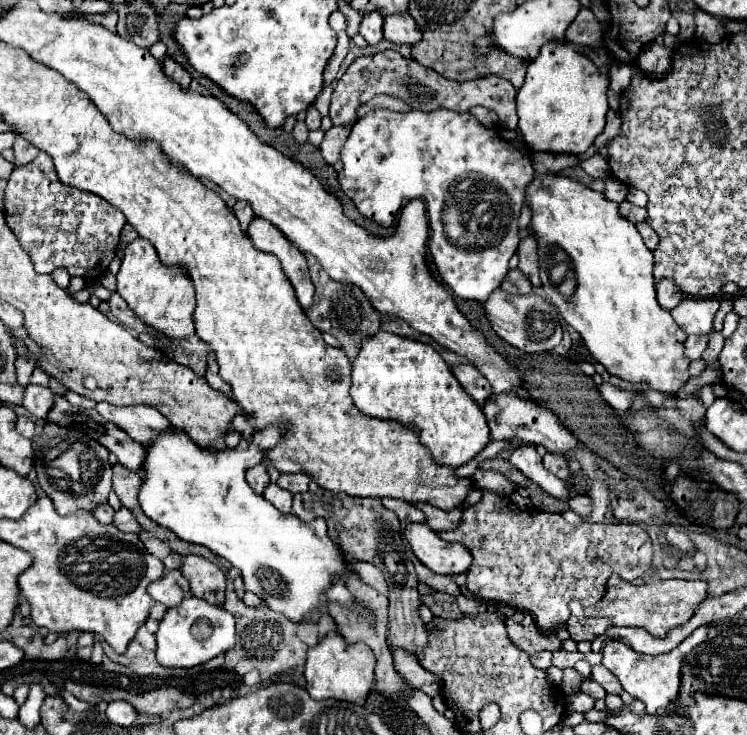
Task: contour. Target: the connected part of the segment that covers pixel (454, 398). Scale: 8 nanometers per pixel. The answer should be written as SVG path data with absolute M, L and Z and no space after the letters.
M378 332L376 336L364 340L360 354L352 362L350 396L362 414L388 422L406 424L406 428L418 434L420 442L430 450L432 460L440 466L460 468L466 462L470 462L490 442L488 438L490 428L486 424L486 416L482 408L472 400L472 396L464 392L464 388L454 378L452 370L442 360L442 356L430 344L412 338L402 338L390 332Z

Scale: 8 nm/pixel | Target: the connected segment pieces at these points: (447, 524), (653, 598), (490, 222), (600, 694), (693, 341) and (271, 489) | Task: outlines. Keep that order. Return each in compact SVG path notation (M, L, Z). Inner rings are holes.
M416 504L420 510L426 512L426 518L428 518L428 526L436 532L442 532L442 530L450 530L450 528L458 528L460 526L460 520L462 520L462 510L456 508L452 512L444 512L440 508L432 508L430 504Z
M610 576L606 584L606 596L596 606L596 616L612 618L614 626L644 628L652 636L664 638L668 630L684 626L694 616L696 608L708 598L708 586L704 582L688 580L652 580L652 582L626 582L620 576Z
M374 110L370 114L366 114L364 118L360 118L354 128L350 130L350 136L342 148L342 164L344 170L340 172L340 186L342 190L348 194L348 198L354 200L356 208L360 210L360 214L364 214L366 218L382 224L382 226L392 226L394 216L400 212L400 206L404 206L408 200L422 200L426 204L428 210L428 224L430 224L430 242L428 242L428 250L436 262L436 270L442 278L442 282L446 286L450 286L450 290L466 300L476 300L476 302L484 302L488 300L488 296L498 290L504 282L504 276L508 274L508 260L510 256L516 252L518 248L518 216L524 204L524 188L526 184L532 180L534 170L532 170L532 162L530 162L530 150L516 138L514 130L508 128L486 128L482 126L470 112L458 114L458 112L450 112L450 110L436 110L436 112L420 112L420 110L410 110L410 112L392 112L392 110ZM476 202L476 214L470 212L470 204Z
M588 680L588 682L584 682L582 684L582 692L584 694L588 694L588 696L592 696L594 700L604 700L606 698L606 690L600 686L600 684L596 684L594 680Z
M708 334L706 336L688 336L686 344L684 344L684 354L690 360L698 360L706 348L706 342L708 342Z
M268 484L268 488L264 488L262 494L270 504L274 504L276 508L280 508L282 512L290 512L292 508L292 492L276 486L276 484Z

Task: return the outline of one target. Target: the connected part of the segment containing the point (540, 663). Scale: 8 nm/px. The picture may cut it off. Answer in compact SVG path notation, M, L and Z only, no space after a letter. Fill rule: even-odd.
M550 652L534 654L534 656L530 656L530 660L532 660L532 666L540 668L540 670L548 670L552 666L552 654Z

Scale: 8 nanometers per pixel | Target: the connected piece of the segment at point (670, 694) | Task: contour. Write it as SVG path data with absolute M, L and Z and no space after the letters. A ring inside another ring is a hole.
M710 622L702 624L680 646L676 646L674 650L660 654L660 656L640 654L640 652L634 652L622 640L610 640L602 648L602 654L604 654L602 664L620 680L622 688L630 696L634 696L636 700L642 700L646 704L648 714L656 714L658 708L664 708L678 698L678 694L680 694L680 668L684 666L684 656L688 656L688 652L692 652L692 648L696 648L696 644L704 642L704 636L708 636L710 626L712 626Z

